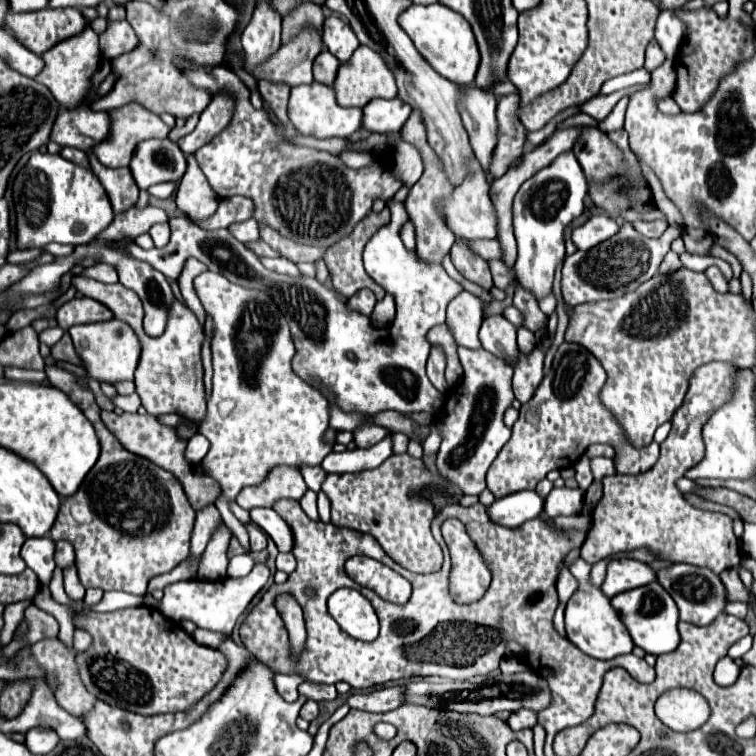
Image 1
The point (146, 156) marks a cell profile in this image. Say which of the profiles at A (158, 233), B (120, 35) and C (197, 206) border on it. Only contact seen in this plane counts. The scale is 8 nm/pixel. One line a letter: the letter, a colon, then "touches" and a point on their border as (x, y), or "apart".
A: apart
B: apart
C: touches (186, 168)

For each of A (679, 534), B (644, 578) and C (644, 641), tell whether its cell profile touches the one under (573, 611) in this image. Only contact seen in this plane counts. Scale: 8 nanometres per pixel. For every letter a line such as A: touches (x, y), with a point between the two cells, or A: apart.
A: touches (586, 561)
B: touches (603, 592)
C: touches (622, 622)

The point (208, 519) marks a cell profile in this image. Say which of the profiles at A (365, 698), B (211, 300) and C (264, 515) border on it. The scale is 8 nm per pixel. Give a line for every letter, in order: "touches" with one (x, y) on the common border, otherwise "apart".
A: apart
B: touches (218, 511)
C: apart

